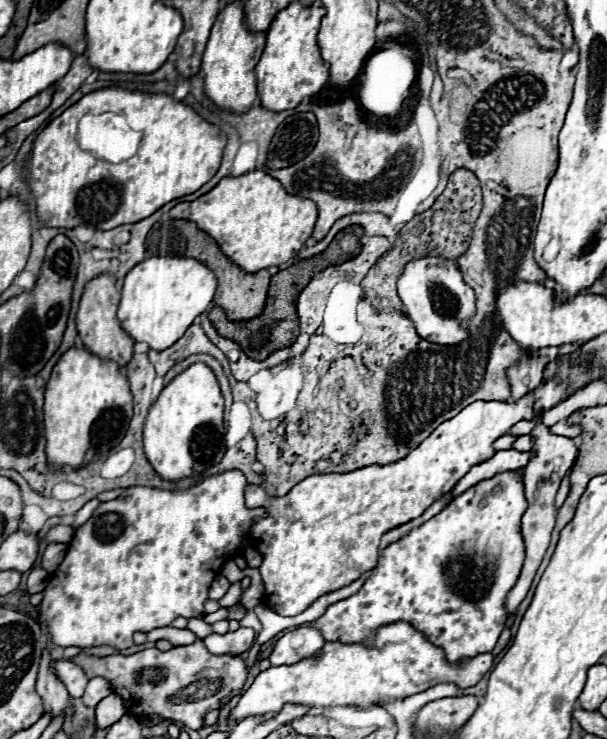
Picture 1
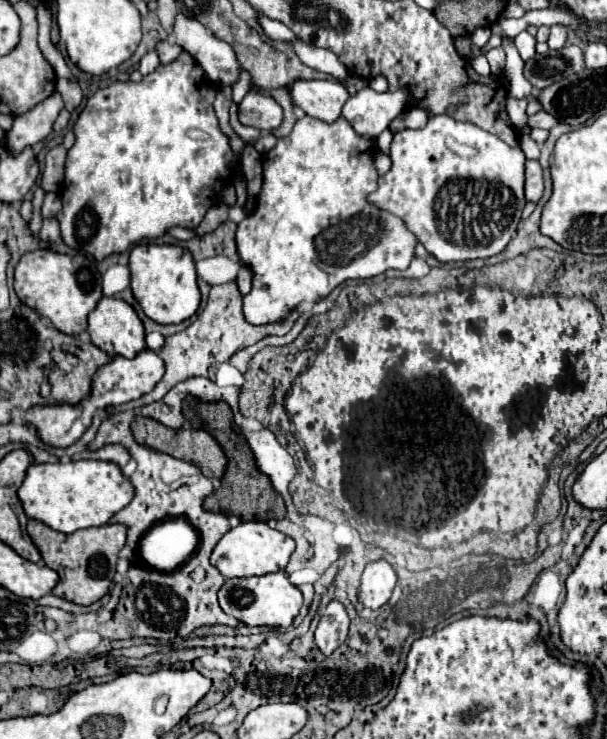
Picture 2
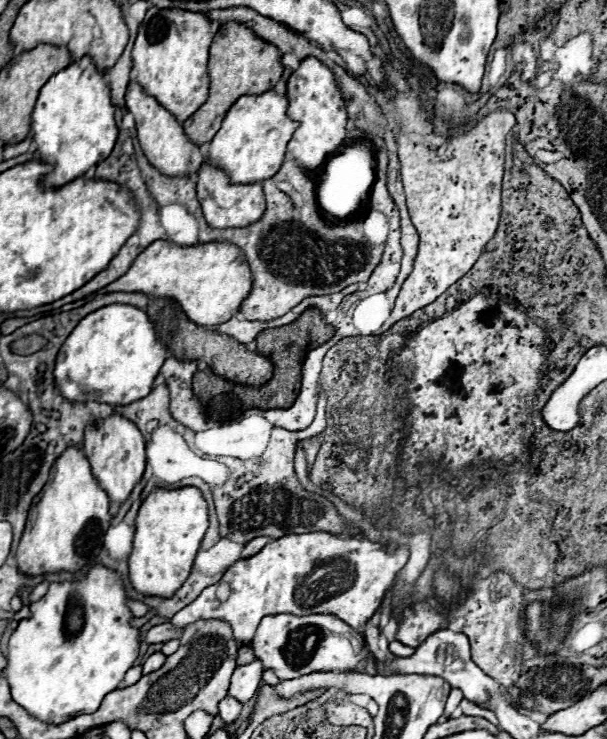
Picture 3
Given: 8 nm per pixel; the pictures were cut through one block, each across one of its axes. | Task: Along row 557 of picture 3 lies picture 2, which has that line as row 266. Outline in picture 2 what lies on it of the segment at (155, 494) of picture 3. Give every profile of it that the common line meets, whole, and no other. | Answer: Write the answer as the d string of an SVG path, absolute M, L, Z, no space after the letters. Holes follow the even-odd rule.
M136 244L130 252L132 292L146 316L158 324L178 324L190 318L200 306L196 266L188 250L174 244Z

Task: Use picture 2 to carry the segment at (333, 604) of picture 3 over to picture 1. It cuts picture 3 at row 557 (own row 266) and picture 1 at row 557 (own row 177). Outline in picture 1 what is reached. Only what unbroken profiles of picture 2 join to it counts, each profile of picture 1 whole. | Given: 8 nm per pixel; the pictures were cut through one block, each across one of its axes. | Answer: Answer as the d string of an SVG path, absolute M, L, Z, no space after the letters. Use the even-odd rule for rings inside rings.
M552 376L544 380L536 390L522 396L518 402L472 402L452 420L440 424L428 440L424 440L418 448L414 448L406 458L390 462L386 466L370 464L364 468L356 468L350 472L330 472L330 474L312 474L298 482L286 496L268 498L264 488L256 484L248 484L246 488L246 504L248 508L264 506L268 508L268 518L256 520L252 526L252 540L258 552L264 556L262 566L258 568L264 582L264 606L272 608L280 616L298 616L304 612L316 598L334 592L342 586L352 584L362 572L376 566L380 538L418 516L434 504L438 498L448 494L452 486L478 462L484 462L494 456L494 442L508 434L510 428L520 420L534 420L538 412L550 410L566 400L568 382Z

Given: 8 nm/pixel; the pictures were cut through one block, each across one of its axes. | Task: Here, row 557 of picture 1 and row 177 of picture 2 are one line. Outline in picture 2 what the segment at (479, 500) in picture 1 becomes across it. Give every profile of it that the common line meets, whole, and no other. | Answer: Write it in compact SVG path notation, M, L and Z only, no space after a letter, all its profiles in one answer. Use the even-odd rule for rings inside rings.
M432 116L424 128L400 130L392 140L392 168L378 178L378 188L368 196L378 208L400 216L406 228L416 234L418 242L436 256L440 262L464 262L476 258L488 258L502 252L514 238L526 198L524 198L524 152L518 146L508 146L498 136L470 124L458 122L452 116ZM460 182L460 190L452 190L452 184ZM450 192L458 194L452 200ZM442 194L448 198L442 200ZM464 198L464 200L458 200ZM462 202L466 204L462 210ZM456 204L456 206L454 206Z

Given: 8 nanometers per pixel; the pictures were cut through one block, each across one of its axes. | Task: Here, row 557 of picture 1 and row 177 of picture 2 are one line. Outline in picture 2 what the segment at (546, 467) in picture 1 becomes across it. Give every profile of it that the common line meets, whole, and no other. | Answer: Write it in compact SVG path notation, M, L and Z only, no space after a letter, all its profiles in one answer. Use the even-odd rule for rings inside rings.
M526 160L526 200L538 202L544 194L542 166L538 160Z

